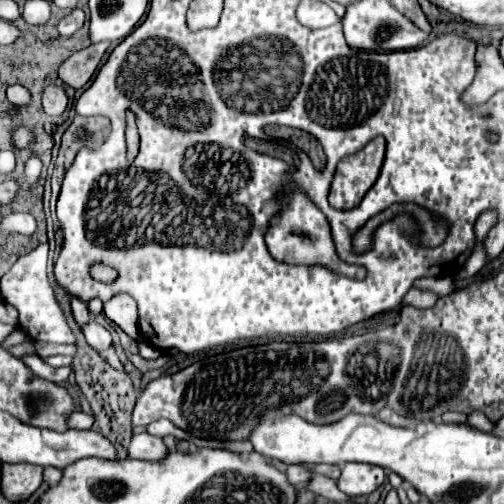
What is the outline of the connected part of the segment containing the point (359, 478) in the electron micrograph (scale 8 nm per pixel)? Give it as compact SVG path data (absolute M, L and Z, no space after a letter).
M347 462L341 468L337 486L341 492L349 496L367 496L373 490L377 490L383 484L383 480L385 480L385 472L381 466Z

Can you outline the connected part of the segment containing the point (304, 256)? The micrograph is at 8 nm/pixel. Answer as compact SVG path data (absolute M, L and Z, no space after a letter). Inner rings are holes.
M287 184L285 186L285 198L289 198L289 204L283 208L283 212L273 220L265 242L267 248L271 252L271 256L279 262L285 264L303 264L303 266L325 266L331 272L343 274L347 278L353 280L363 280L365 278L365 268L363 266L353 266L347 262L341 262L337 256L334 243L331 237L330 226L327 218L315 208L315 204L311 204L311 200L307 200L307 196L303 196L295 186Z

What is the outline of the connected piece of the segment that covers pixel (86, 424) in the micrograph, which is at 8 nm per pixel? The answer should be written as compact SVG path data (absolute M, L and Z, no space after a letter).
M81 410L73 412L73 416L71 416L71 428L85 430L85 428L91 428L93 424L95 424L95 416L85 414L85 412L81 412Z

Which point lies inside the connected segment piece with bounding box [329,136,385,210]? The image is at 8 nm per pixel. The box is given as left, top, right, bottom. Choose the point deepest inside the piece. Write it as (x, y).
(356, 174)

